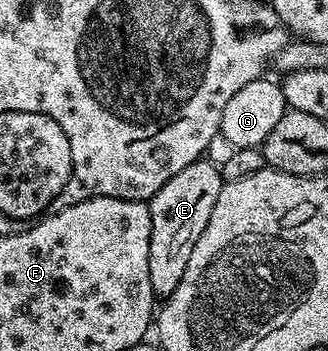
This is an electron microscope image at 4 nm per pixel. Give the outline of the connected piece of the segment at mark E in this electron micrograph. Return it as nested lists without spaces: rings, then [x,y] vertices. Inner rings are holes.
[[[205,161],[192,162],[183,172],[175,172],[147,202],[151,212],[149,275],[154,295],[161,300],[170,298],[175,288],[179,288],[179,280],[183,280],[183,272],[187,272],[187,260],[191,260],[191,248],[195,248],[195,240],[203,236],[203,228],[207,228],[207,220],[211,220],[211,208],[215,208],[215,200],[219,200],[223,185],[221,171],[214,163],[212,166]]]

